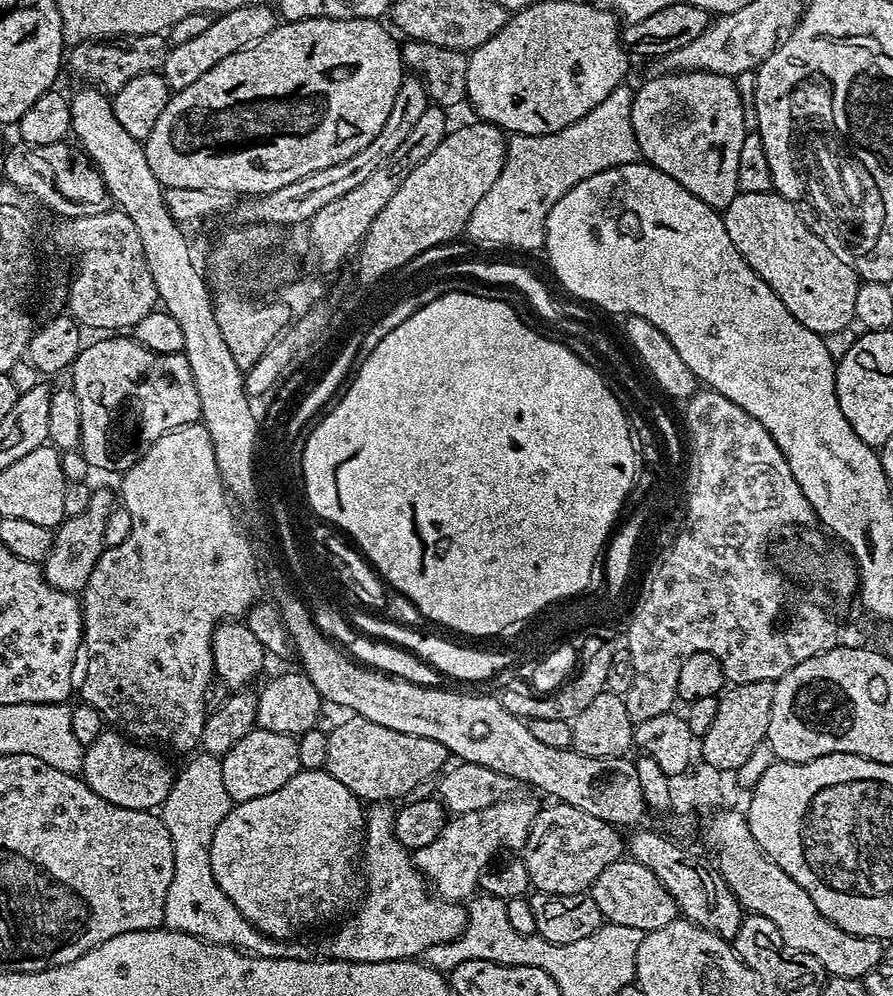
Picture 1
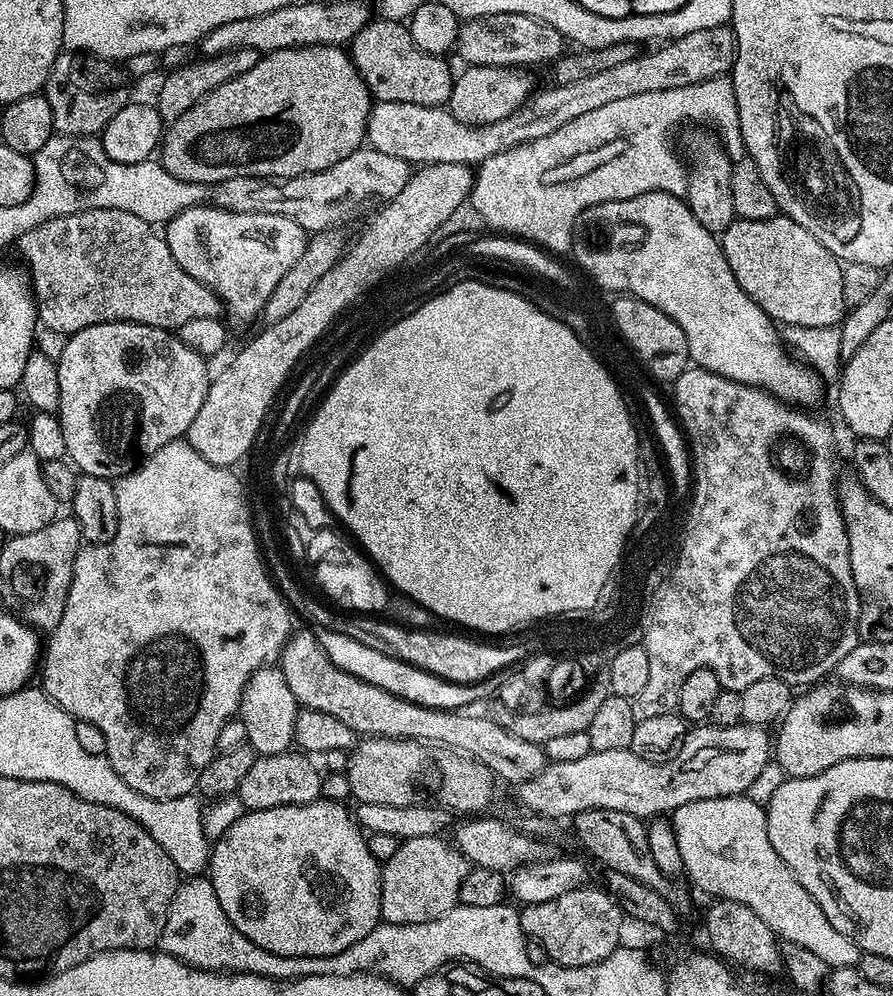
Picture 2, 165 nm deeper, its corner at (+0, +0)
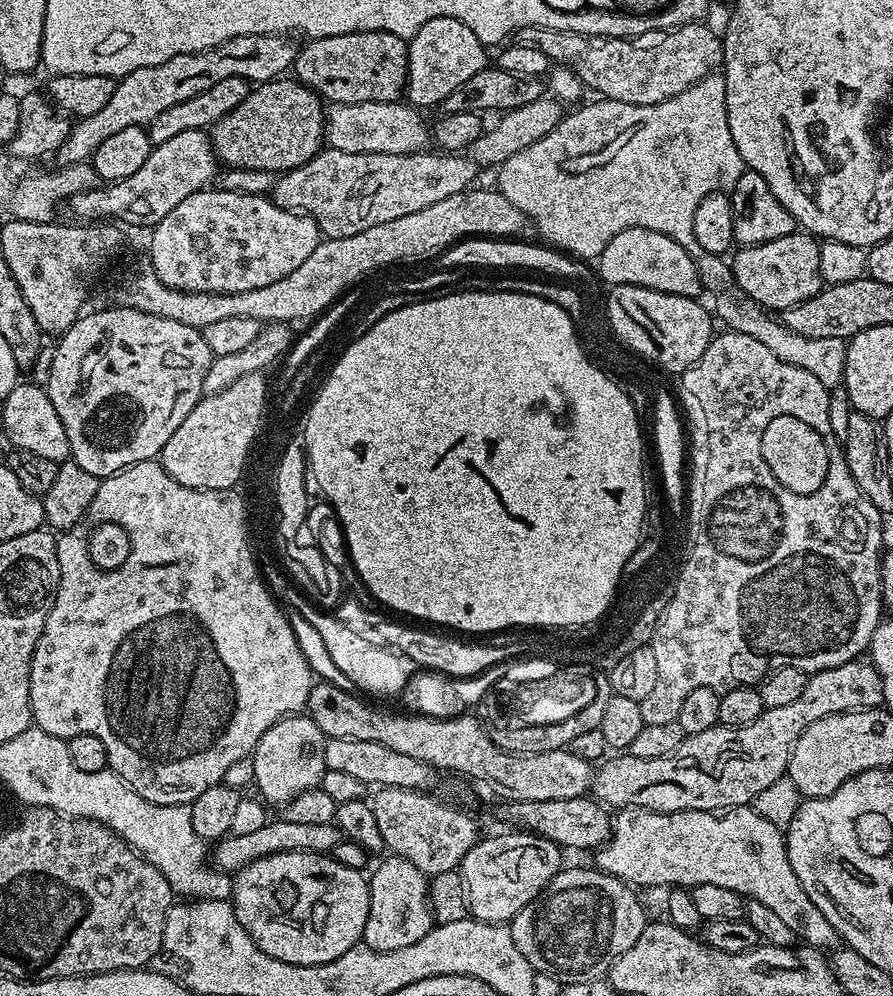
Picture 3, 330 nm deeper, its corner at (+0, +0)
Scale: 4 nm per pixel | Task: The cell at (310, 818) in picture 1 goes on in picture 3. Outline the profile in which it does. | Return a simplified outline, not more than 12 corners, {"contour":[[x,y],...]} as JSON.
{"contour":[[279,852],[232,876],[270,958],[324,965],[363,941],[363,871]]}

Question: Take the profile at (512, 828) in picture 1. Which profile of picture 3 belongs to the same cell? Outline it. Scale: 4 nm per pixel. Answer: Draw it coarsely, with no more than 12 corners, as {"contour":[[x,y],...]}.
{"contour":[[385,855],[362,943],[402,950],[434,926],[429,877]]}

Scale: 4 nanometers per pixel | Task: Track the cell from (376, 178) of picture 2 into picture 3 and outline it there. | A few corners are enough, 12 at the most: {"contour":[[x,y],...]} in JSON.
{"contour":[[325,147],[270,199],[329,240],[477,183],[464,154]]}

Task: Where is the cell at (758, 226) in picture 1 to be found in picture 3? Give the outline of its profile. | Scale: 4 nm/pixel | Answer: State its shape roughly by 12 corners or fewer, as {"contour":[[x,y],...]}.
{"contour":[[803,230],[749,244],[732,277],[761,308],[820,292],[820,240]]}

